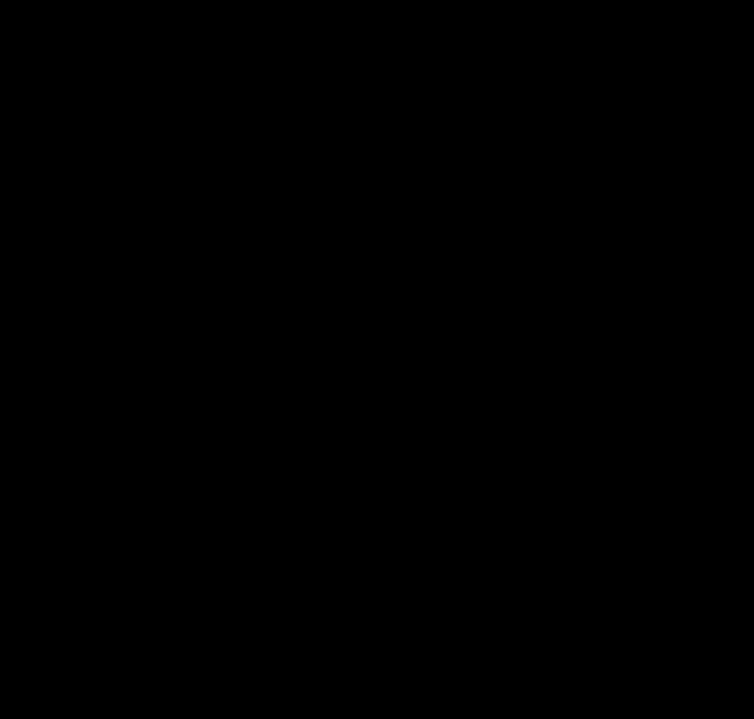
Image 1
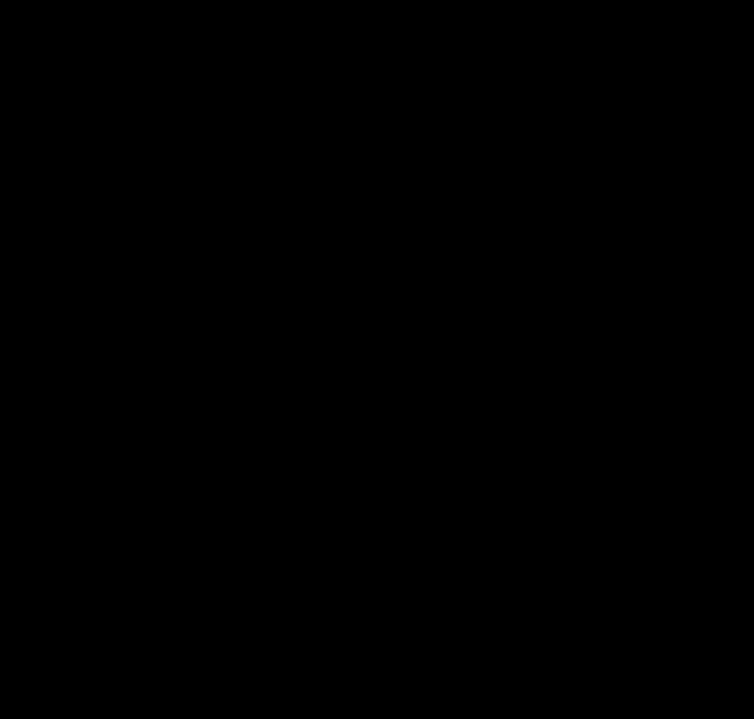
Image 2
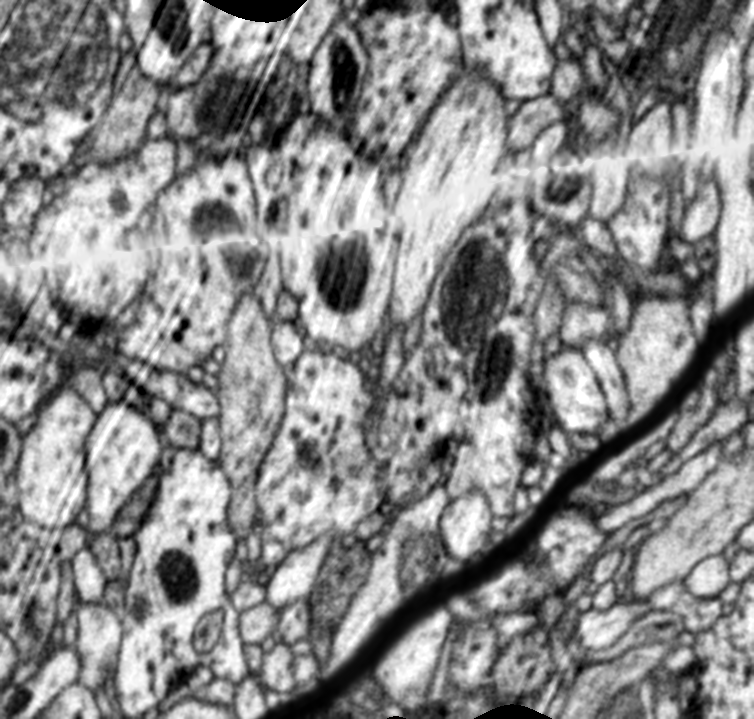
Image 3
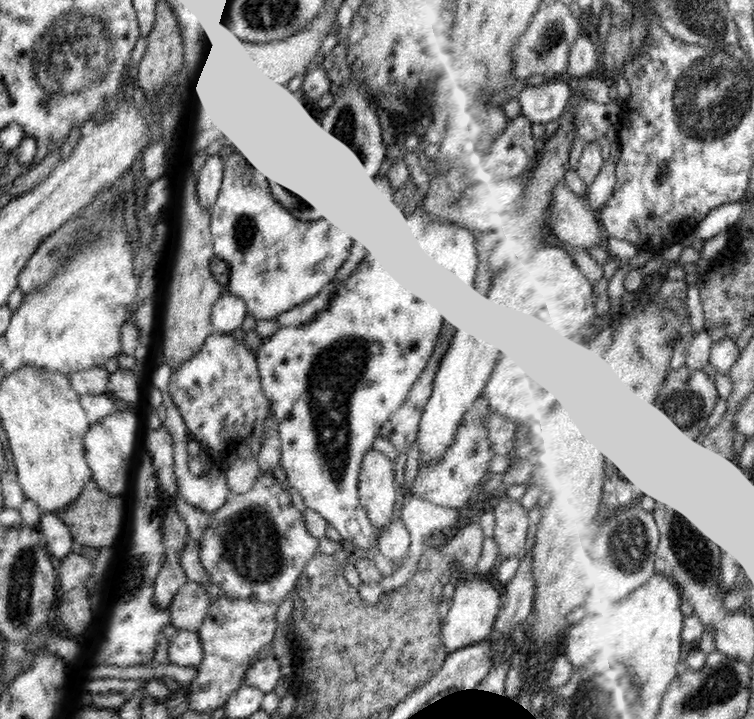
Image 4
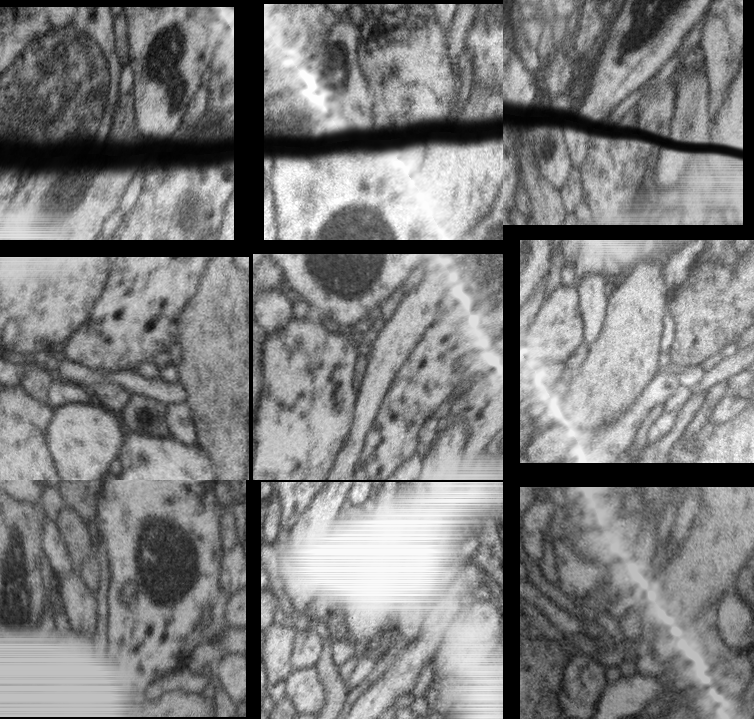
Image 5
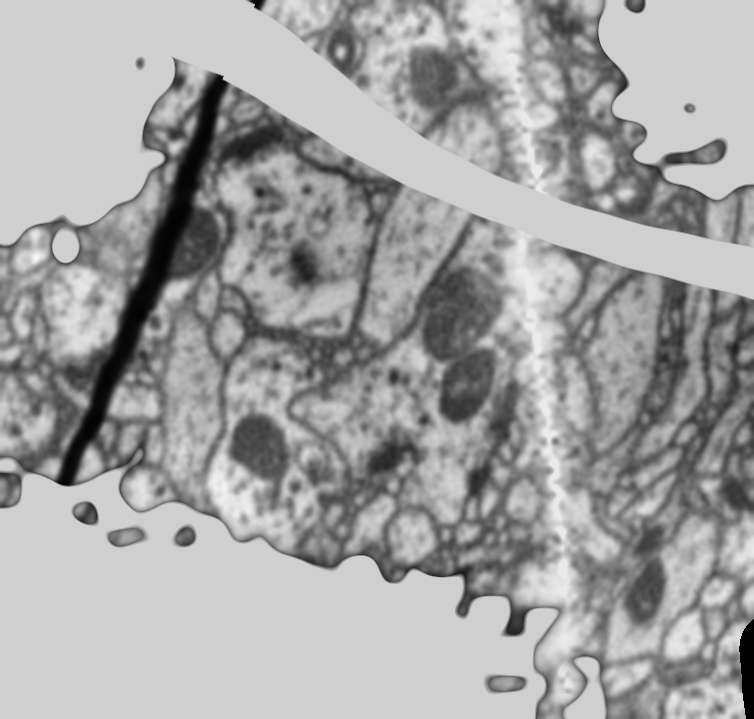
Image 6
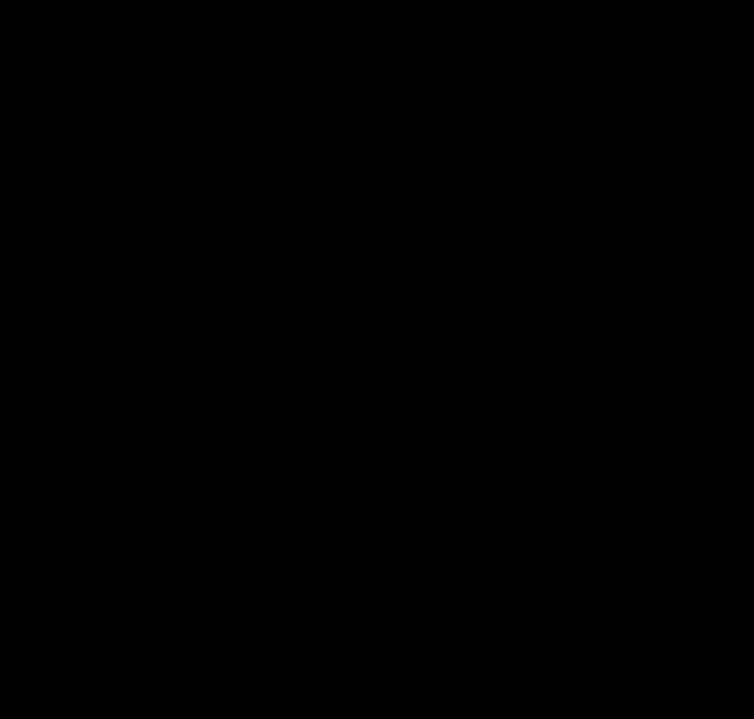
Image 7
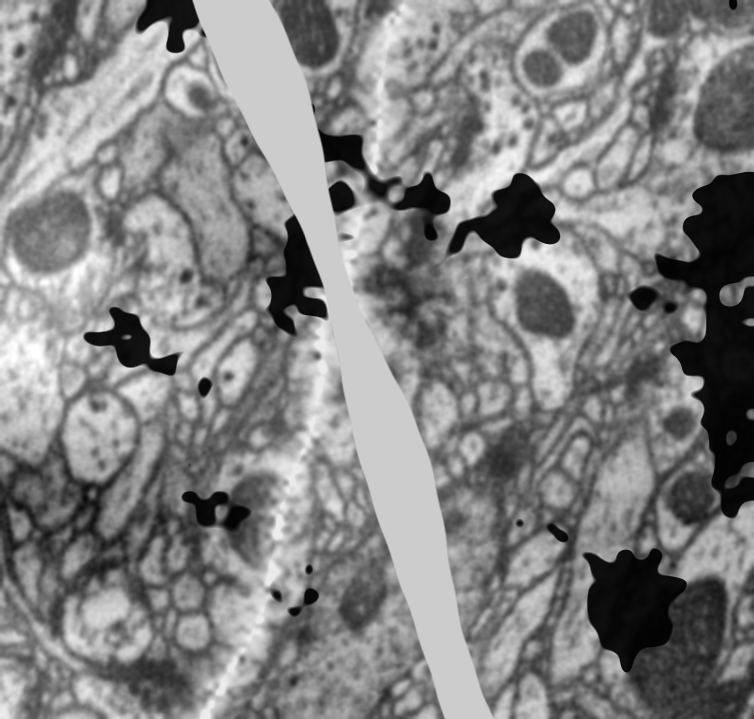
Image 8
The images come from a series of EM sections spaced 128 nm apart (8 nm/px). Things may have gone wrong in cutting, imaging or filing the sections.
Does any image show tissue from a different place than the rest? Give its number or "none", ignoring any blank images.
none

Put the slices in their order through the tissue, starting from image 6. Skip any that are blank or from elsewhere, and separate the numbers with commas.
6, 3, 5, 4, 8

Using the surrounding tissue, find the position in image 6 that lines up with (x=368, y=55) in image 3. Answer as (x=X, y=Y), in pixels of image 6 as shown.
(x=367, y=36)

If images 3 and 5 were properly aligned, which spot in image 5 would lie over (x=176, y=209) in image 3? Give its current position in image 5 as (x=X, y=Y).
(x=155, y=188)

